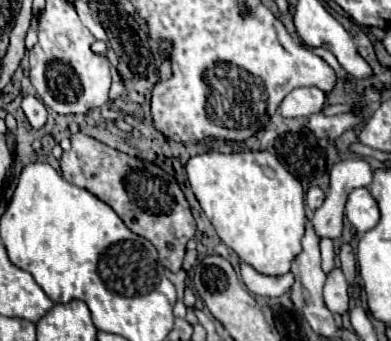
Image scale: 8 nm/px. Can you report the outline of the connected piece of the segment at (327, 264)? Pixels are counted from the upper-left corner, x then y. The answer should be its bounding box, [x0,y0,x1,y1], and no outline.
[319,238,335,272]

